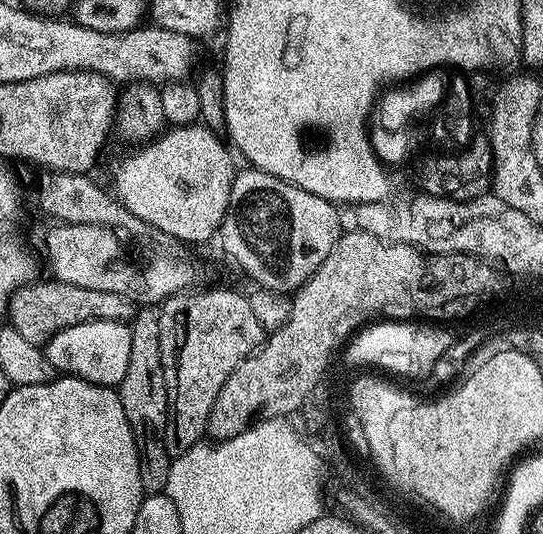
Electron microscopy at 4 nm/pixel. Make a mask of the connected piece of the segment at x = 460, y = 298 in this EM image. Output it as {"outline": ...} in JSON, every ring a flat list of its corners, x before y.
{"outline":[[352,230,346,231,340,238,339,242,335,242,335,246,331,250,331,254,327,254,327,258,323,258,323,262,319,266,319,270,315,270,315,274,307,283,298,288,295,295,292,297,293,305,291,306,291,318,287,318,287,322,283,322,283,326,279,326,279,330,268,333,267,339,262,343,261,347,257,349,253,355,247,357,243,362,239,362,239,366,235,366,235,370,231,370,231,374,227,378,227,382,223,382,223,386,219,390,219,394,215,398,215,402,211,406,209,414,209,421,207,423,207,436,210,441,220,442,222,440,230,440,238,436,240,432,245,432,253,427,255,421,261,420,275,420,278,418,285,418,297,412,299,402,302,397,305,397,306,389,313,385,315,380,322,380,326,375,325,367,329,364,329,359,333,356,333,351,340,349,346,343,347,338,351,337,358,331,357,329,357,286,367,286,367,290,371,288,369,284,381,284,383,290,383,300,385,300,385,309,383,310,383,317,390,321,412,321,414,318,424,318,426,321,432,322,440,320,442,317,452,316,454,313,465,313,466,309,470,309,470,305,475,301,475,289,473,289,473,275,478,275,478,269,473,260,468,260,465,257,445,257,439,260,421,260,421,257,404,248,401,243,393,243,389,240,382,240,377,236,376,232]]}

